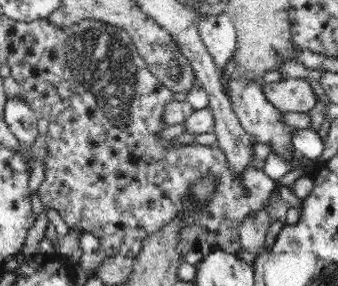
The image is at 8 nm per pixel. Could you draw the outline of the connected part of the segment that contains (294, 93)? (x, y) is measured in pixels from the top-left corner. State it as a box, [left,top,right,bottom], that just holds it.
[262,79,315,114]

